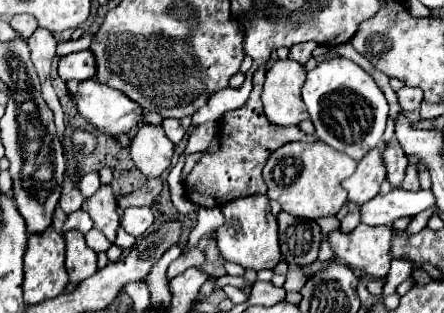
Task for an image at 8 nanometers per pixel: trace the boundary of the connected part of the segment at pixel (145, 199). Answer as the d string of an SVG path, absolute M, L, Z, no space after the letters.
M154 178L154 180L146 180L146 184L142 184L138 190L134 190L128 196L118 196L118 210L122 212L128 206L150 206L152 200L158 196L158 192L162 190L162 180Z

